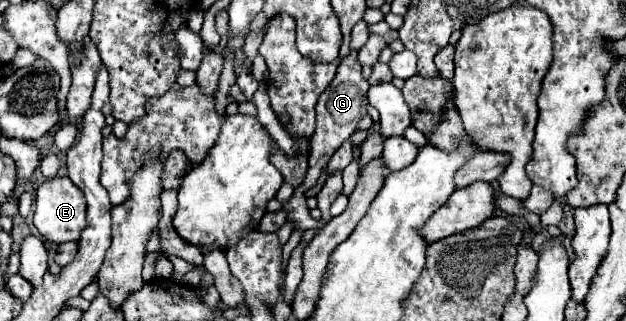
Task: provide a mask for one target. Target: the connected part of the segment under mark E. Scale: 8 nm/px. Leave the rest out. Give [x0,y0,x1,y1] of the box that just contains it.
[34,178,86,244]

